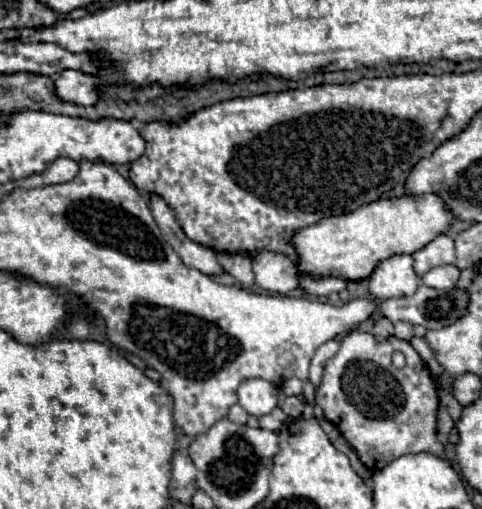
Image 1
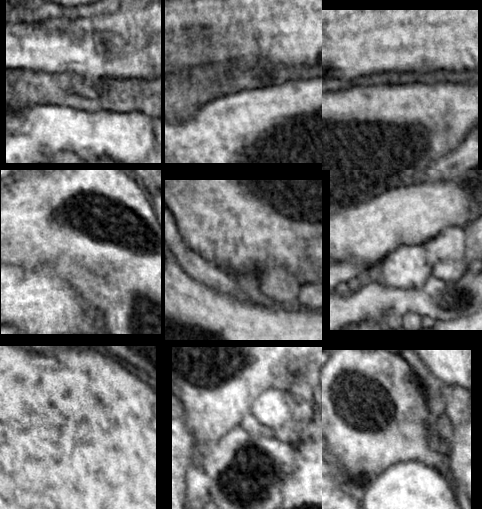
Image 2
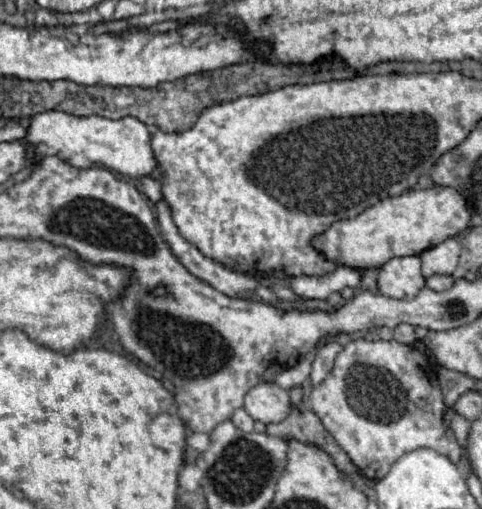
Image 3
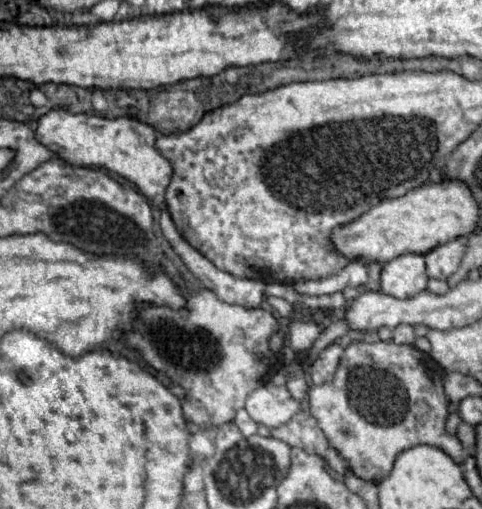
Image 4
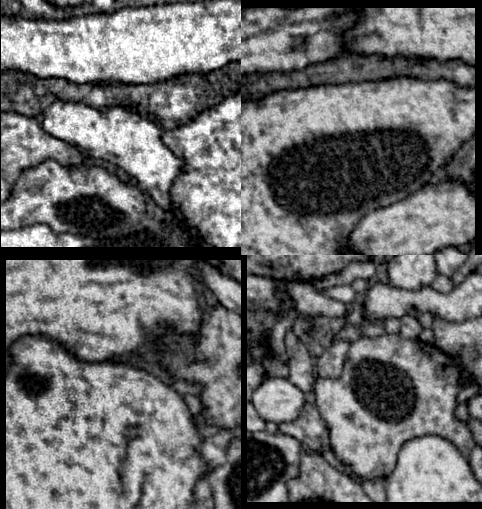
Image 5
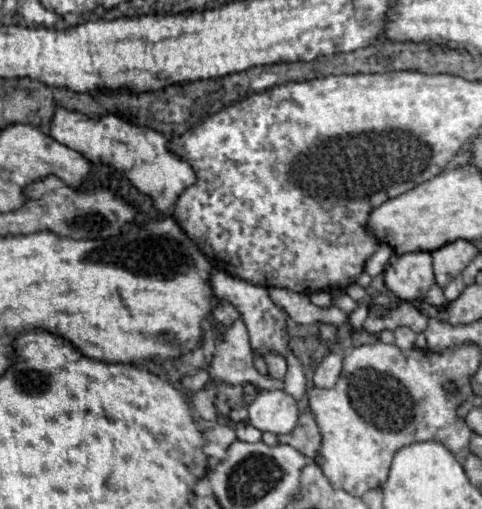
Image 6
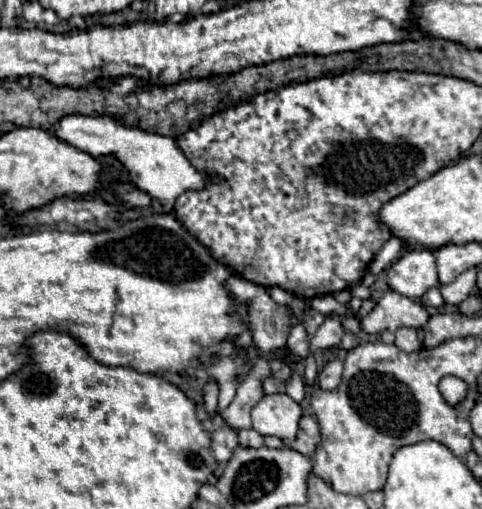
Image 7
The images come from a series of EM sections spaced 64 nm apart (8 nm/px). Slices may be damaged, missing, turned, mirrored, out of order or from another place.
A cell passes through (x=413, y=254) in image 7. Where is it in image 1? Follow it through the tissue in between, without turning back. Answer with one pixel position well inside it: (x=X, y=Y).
(x=394, y=278)

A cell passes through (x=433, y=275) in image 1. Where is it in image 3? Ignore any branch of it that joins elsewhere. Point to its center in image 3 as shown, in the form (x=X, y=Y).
(x=440, y=284)

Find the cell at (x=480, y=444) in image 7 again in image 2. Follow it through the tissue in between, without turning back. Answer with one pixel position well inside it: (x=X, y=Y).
(x=445, y=429)

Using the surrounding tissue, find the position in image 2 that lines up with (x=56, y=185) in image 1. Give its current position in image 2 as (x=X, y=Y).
(x=56, y=180)

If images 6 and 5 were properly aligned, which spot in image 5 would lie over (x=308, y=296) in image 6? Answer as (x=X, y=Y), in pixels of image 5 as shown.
(x=314, y=289)

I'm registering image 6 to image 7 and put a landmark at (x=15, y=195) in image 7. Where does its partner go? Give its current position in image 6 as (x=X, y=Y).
(x=15, y=195)

